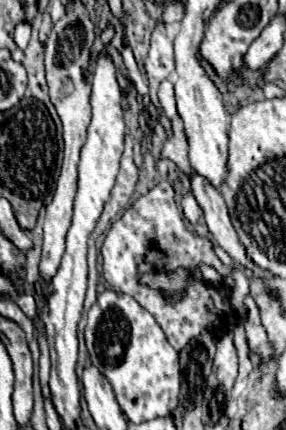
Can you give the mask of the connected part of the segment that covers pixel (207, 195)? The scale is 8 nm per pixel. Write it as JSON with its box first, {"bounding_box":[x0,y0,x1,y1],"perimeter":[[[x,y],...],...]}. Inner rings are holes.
{"bounding_box":[192,175,266,279],"perimeter":[[[200,175],[192,177],[192,193],[204,211],[210,229],[210,239],[220,245],[244,269],[250,269],[256,279],[266,279],[266,271],[262,271],[260,267],[256,267],[256,263],[252,263],[252,259],[248,259],[248,253],[244,251],[244,245],[240,243],[236,229],[232,227],[228,207],[222,195]]]}

